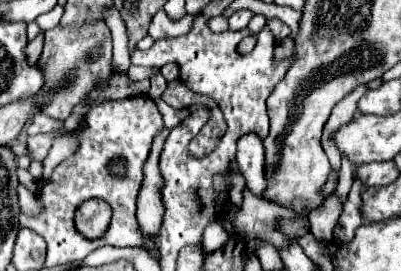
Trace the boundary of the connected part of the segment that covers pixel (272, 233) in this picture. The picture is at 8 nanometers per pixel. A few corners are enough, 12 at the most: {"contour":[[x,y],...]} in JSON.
{"contour":[[244,190],[234,228],[250,238],[264,238],[287,249],[289,238],[278,218],[298,220],[274,202],[262,202]]}

